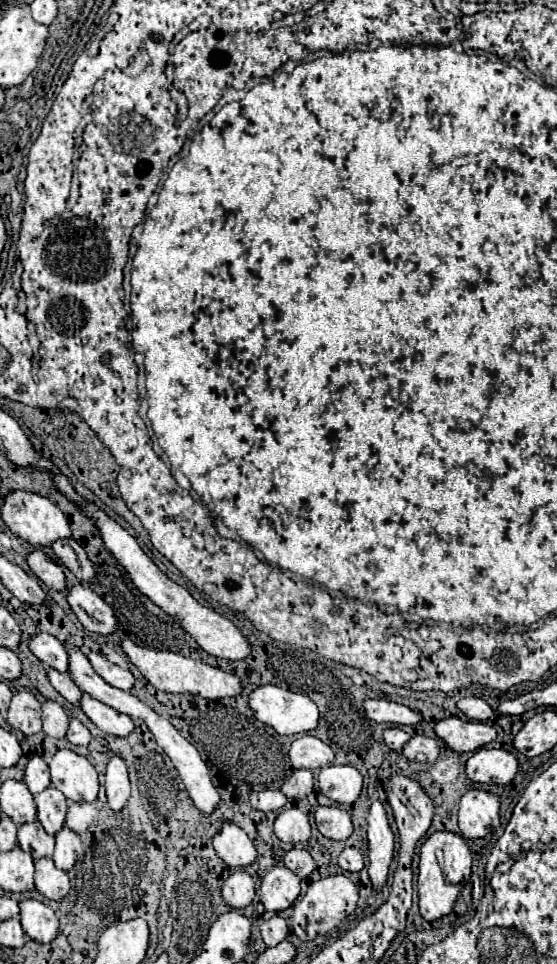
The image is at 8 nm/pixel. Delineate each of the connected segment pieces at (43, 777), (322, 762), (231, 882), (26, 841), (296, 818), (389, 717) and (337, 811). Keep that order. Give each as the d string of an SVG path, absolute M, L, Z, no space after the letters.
M32 757L26 765L24 771L24 783L32 795L44 791L50 787L50 773L48 773L48 763L42 757Z
M298 737L288 751L290 765L294 769L322 769L334 761L332 749L316 737Z
M236 869L222 887L222 897L232 909L242 909L254 899L254 881L250 873Z
M32 821L18 827L18 847L22 851L28 851L32 859L38 861L42 857L52 857L54 837L48 835L38 821Z
M296 807L282 811L274 821L274 835L282 843L306 843L310 839L308 817Z
M366 699L364 701L366 717L378 723L398 723L398 725L414 725L422 719L418 711L404 707L400 703L392 703L386 699Z
M318 807L316 827L324 837L334 841L346 841L352 835L350 813L340 807Z

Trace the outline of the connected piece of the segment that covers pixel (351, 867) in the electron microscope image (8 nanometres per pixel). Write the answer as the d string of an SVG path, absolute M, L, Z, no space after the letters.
M346 847L340 855L338 855L338 865L344 871L362 871L364 867L364 857L360 855L360 851L356 847Z

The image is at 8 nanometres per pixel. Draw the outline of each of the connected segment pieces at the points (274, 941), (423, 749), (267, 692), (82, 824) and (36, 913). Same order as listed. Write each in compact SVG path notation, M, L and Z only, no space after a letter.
M276 915L276 917L266 919L264 925L260 927L260 931L262 931L264 943L266 943L268 947L274 947L274 945L278 945L280 941L286 939L286 935L288 935L288 925L286 925L286 921L284 921L282 917Z
M416 735L412 737L404 749L402 749L402 755L410 761L420 761L420 763L434 763L438 759L438 743L436 739L430 739L430 737L424 737L424 735Z
M258 685L248 695L248 707L278 735L306 733L318 725L318 707L310 697L276 685Z
M72 803L68 807L66 827L70 827L76 833L84 833L88 825L94 821L94 817L96 817L96 809L92 803Z
M20 901L20 923L24 933L38 943L50 943L58 935L58 917L42 901Z

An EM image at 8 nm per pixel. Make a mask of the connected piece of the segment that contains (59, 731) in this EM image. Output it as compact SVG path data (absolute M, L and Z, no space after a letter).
M46 701L42 705L42 727L48 737L64 739L68 731L68 715L60 703Z

